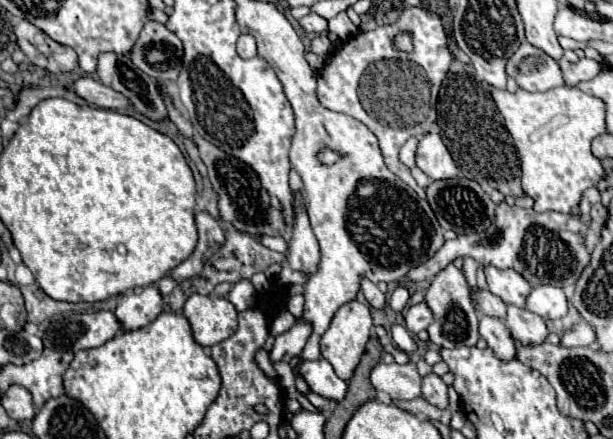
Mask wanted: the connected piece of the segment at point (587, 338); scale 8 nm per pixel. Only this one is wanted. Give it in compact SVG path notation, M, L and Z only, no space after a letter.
M581 322L581 324L577 324L571 330L561 334L561 346L565 346L565 348L573 348L573 346L593 348L595 346L595 332L589 324Z

